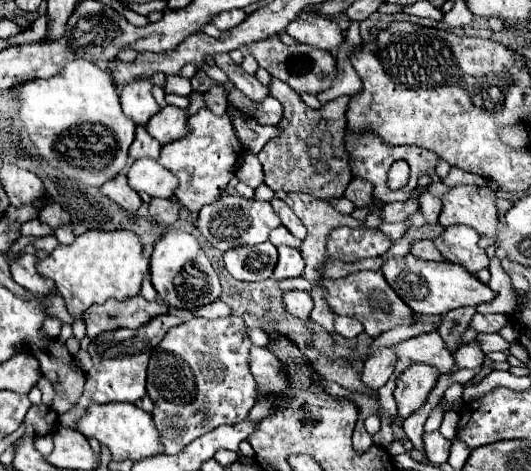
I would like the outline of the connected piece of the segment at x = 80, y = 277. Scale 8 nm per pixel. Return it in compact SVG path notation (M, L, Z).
M90 229L76 237L70 245L58 245L48 257L36 257L38 273L56 283L58 293L64 297L70 315L74 317L74 337L86 335L84 311L90 303L102 303L106 299L126 299L140 293L140 283L146 273L146 257L142 255L140 239L132 231L96 231Z

